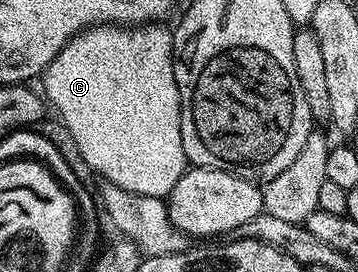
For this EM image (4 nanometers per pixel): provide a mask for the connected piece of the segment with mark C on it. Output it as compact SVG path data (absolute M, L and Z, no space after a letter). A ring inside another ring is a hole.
M100 24L88 26L86 30L80 30L74 38L67 41L65 48L61 48L61 52L57 52L57 56L47 65L47 69L41 75L41 83L43 82L41 90L46 101L50 103L53 110L56 110L54 113L60 122L63 122L64 126L69 128L69 132L73 134L73 138L76 140L86 163L89 164L89 168L100 179L103 177L104 183L121 188L125 192L162 199L166 199L167 195L170 194L171 189L175 187L177 180L188 165L187 157L183 151L183 141L181 140L181 108L179 107L179 89L173 72L175 53L173 52L171 36L172 31L168 27L166 30L163 24L140 24L138 26Z

